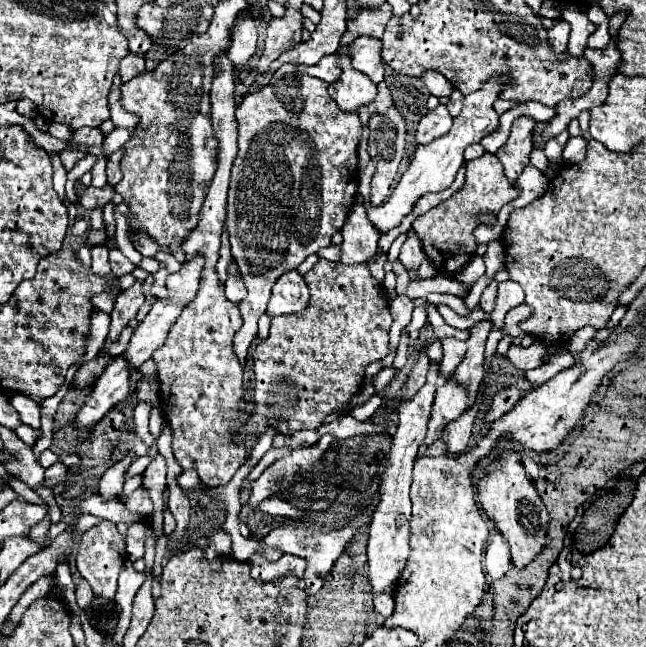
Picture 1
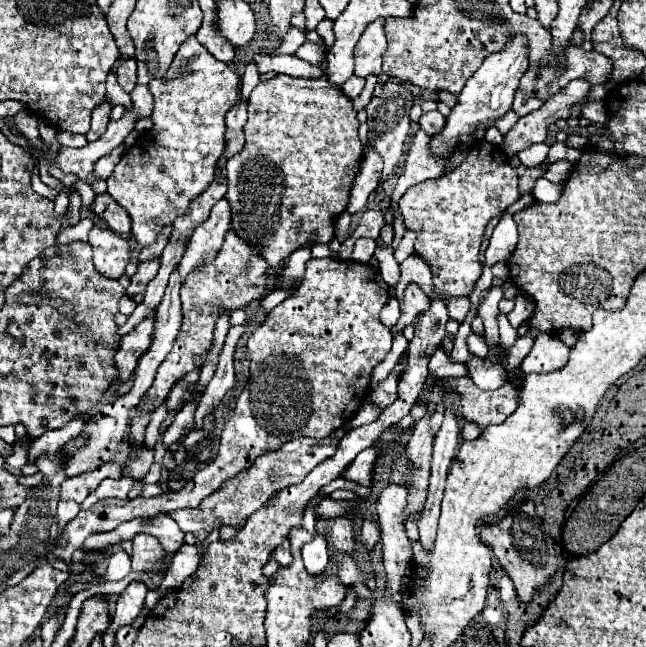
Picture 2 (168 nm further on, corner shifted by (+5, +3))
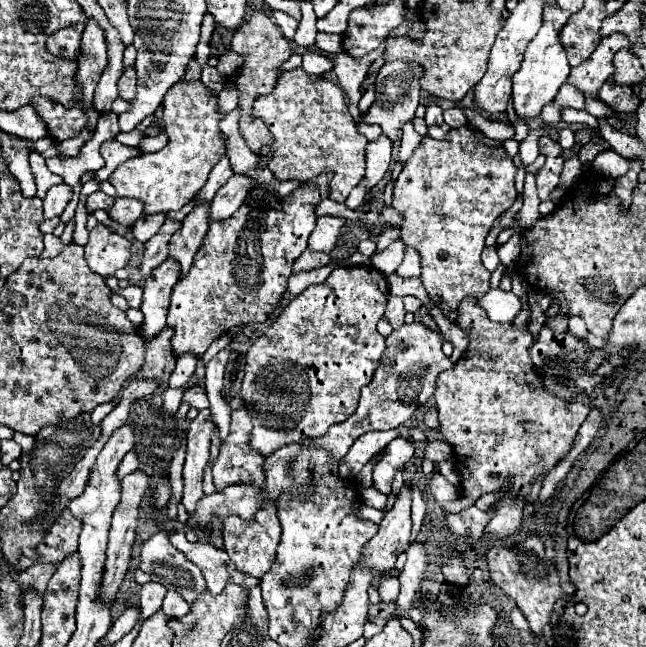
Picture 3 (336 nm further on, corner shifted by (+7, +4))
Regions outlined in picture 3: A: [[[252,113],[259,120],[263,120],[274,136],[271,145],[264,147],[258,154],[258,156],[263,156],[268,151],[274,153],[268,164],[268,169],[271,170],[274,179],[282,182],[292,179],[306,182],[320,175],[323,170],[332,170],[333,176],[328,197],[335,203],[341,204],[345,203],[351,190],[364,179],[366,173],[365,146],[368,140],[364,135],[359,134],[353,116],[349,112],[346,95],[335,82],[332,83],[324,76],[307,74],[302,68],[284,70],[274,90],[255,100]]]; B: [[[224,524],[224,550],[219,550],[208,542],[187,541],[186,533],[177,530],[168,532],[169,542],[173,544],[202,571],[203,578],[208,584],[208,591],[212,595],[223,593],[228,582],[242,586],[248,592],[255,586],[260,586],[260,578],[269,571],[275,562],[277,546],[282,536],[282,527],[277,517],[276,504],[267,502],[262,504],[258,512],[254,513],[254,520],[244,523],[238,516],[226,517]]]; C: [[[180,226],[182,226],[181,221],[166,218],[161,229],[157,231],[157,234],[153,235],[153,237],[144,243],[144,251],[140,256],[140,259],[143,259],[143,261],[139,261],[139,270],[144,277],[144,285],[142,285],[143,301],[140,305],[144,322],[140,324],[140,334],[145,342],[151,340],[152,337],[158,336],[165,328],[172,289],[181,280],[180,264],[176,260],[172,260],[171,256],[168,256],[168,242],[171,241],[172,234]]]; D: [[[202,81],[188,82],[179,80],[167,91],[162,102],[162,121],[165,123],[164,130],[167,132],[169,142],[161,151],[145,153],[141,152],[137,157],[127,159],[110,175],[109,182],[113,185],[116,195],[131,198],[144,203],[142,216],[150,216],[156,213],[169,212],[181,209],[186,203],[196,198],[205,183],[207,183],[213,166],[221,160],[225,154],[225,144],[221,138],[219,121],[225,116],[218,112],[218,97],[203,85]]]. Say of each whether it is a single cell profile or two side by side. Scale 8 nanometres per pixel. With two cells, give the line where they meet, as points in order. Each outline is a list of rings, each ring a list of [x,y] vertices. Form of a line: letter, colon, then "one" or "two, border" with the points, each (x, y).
A: one
B: two, border (223, 550), (241, 570), (259, 578)
C: two, border (167, 255), (155, 268), (144, 278)
D: one

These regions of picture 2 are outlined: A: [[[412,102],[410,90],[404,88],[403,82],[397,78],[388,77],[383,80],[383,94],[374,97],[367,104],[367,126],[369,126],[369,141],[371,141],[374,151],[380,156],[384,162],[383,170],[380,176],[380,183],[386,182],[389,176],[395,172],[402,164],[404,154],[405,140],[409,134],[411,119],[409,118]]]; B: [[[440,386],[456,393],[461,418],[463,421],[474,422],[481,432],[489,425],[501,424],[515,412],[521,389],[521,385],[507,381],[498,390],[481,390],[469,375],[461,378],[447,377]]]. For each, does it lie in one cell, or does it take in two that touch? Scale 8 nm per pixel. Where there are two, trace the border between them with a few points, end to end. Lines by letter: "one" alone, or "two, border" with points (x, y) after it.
A: one
B: one

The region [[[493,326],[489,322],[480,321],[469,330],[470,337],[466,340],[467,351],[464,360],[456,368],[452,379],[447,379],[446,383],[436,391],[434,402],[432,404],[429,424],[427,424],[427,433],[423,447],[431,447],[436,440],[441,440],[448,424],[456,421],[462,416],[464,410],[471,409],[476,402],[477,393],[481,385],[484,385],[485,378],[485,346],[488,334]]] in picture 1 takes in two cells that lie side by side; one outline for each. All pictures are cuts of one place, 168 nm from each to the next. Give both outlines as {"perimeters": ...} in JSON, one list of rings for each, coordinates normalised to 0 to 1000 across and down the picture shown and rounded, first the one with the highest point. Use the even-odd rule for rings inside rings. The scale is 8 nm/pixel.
{"perimeters":[[[[743,496],[726,510],[728,521],[721,526],[723,543],[718,556],[706,569],[701,584],[720,600],[724,607],[723,632],[729,632],[737,621],[738,607],[751,584],[751,535],[755,516],[763,504],[757,498]]],[[[707,584],[692,586],[675,604],[669,624],[664,655],[655,691],[667,691],[675,680],[683,680],[693,655],[715,643],[724,626],[724,607],[707,590]]]]}

